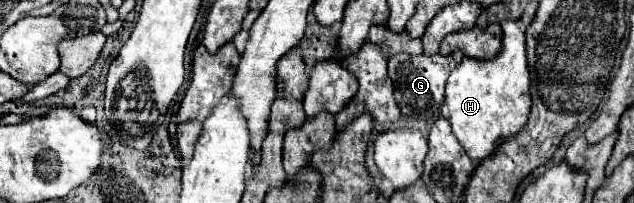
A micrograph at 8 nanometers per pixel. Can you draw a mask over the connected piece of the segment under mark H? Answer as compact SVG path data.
M505 19L501 23L503 29L503 39L501 39L501 51L493 59L473 59L473 57L463 57L463 61L451 71L445 87L445 103L449 107L449 123L453 127L455 137L471 155L473 161L481 161L487 155L495 153L497 145L507 139L507 135L515 135L523 123L527 123L529 117L529 107L531 107L531 73L529 73L529 63L527 63L527 45L525 45L525 31L529 23L523 19Z

